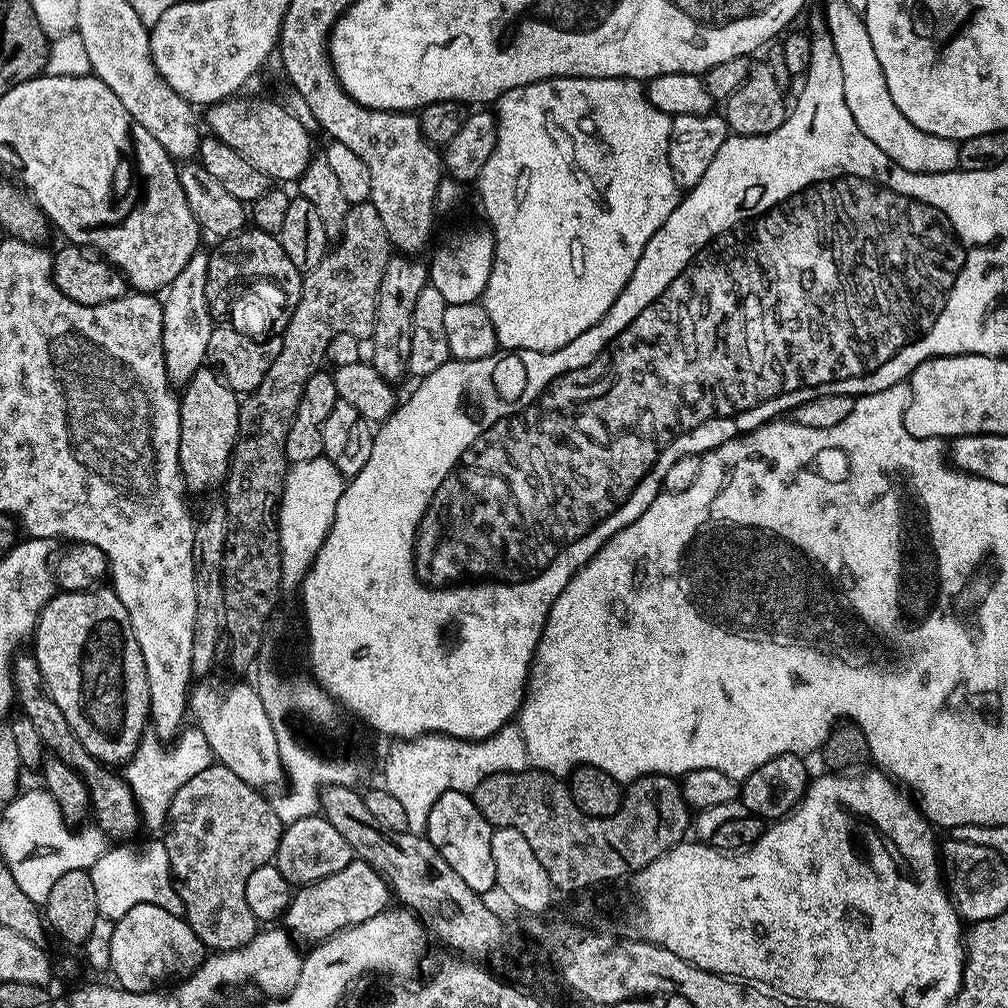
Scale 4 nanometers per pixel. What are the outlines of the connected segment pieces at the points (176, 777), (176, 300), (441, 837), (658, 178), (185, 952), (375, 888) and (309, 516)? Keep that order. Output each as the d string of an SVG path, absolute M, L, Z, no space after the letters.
M185 727L176 739L171 741L169 748L172 749L169 752L164 749L167 747L155 735L145 735L138 750L123 769L122 775L128 781L136 799L136 806L140 809L143 827L149 828L152 834L159 833L167 825L170 802L174 794L178 794L178 790L182 790L182 786L190 782L190 778L202 774L202 770L206 770L214 762L210 742L206 742L206 734L202 734L202 730L198 727L188 727Z
M201 250L196 252L190 262L186 262L186 267L182 269L182 274L174 278L174 282L169 284L163 293L164 308L159 309L162 318L162 354L166 362L169 381L173 385L183 386L188 383L189 378L205 367L208 360L208 347L210 346L210 334L214 327L212 313L208 311L206 302L206 270L208 269L209 253Z
M446 792L434 802L429 812L428 828L426 831L429 842L450 862L454 874L470 886L470 890L488 894L496 888L494 874L494 854L490 854L490 838L493 827L488 819L480 813L476 803L467 792Z
M559 76L539 80L521 88L511 88L495 101L494 115L497 123L494 154L490 154L486 166L482 166L482 174L478 181L480 196L484 199L484 212L488 215L487 223L490 225L492 237L496 239L494 262L490 278L486 282L482 303L494 326L496 343L501 349L553 352L574 342L578 334L593 328L608 313L610 306L614 306L618 294L634 274L634 266L638 266L638 258L642 258L646 242L654 238L654 234L666 222L666 218L670 218L670 214L680 204L682 188L672 173L668 157L673 117L667 116L651 104L645 85L639 80L573 76Z
M157 904L134 906L113 926L110 943L110 972L116 975L115 983L127 992L151 992L171 976L187 978L204 963L204 943L194 934L183 915Z
M354 858L350 862L350 866L338 870L338 874L330 874L330 878L322 878L313 884L297 887L292 900L288 903L288 908L284 912L282 924L297 941L319 942L328 940L334 934L341 932L342 929L366 922L378 913L385 911L389 907L388 900L390 901L390 889L382 878L382 874L378 874L378 870L374 870L374 866Z
M327 456L310 458L310 462L298 462L289 467L284 478L284 493L280 499L280 557L282 558L281 589L299 589L304 575L312 567L314 558L334 522L334 510L338 510L338 498L342 498L346 478L330 462Z

